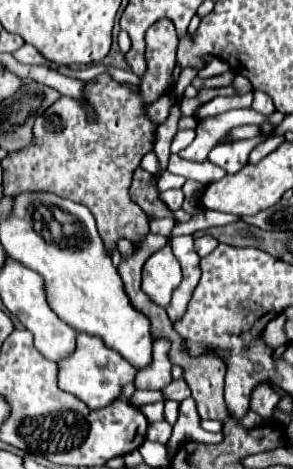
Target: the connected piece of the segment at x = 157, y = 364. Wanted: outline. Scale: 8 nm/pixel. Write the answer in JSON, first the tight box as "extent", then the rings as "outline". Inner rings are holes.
{"extent":[134,339,172,389],"outline":[[[166,339],[154,341],[152,363],[148,365],[148,369],[140,369],[136,373],[136,379],[134,379],[136,389],[162,389],[172,381],[170,379],[172,365],[168,359],[168,349],[170,349],[170,341]]]}

